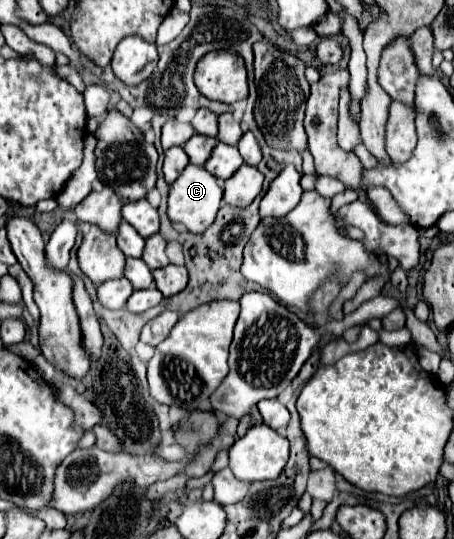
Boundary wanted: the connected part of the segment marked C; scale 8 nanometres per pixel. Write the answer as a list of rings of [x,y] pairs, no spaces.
[[[189,164],[183,170],[183,174],[171,184],[167,214],[169,214],[171,222],[183,224],[193,234],[201,234],[215,220],[215,214],[217,214],[217,210],[221,206],[221,196],[223,196],[223,186],[219,184],[219,180],[213,174],[209,174],[205,170],[205,166]]]

